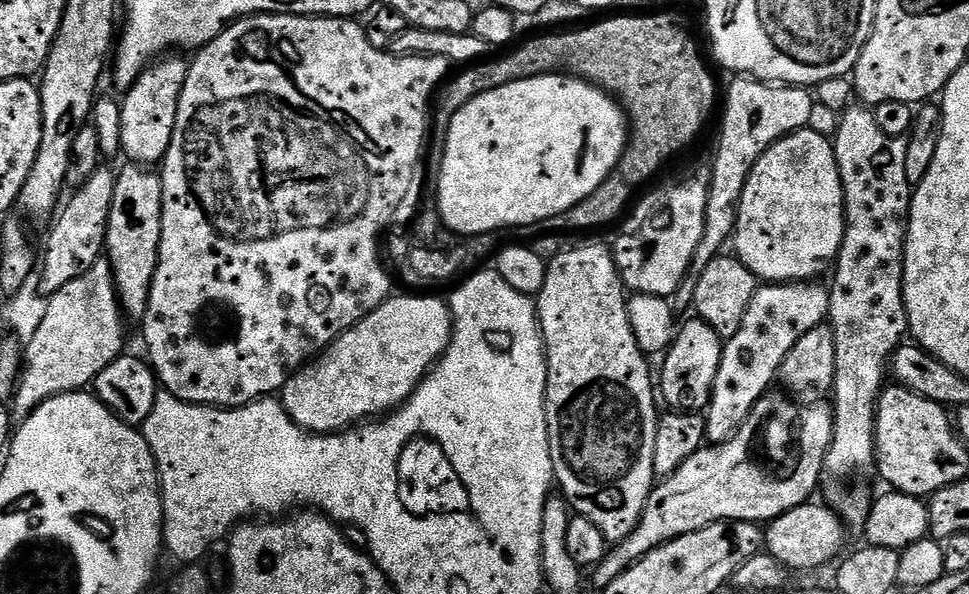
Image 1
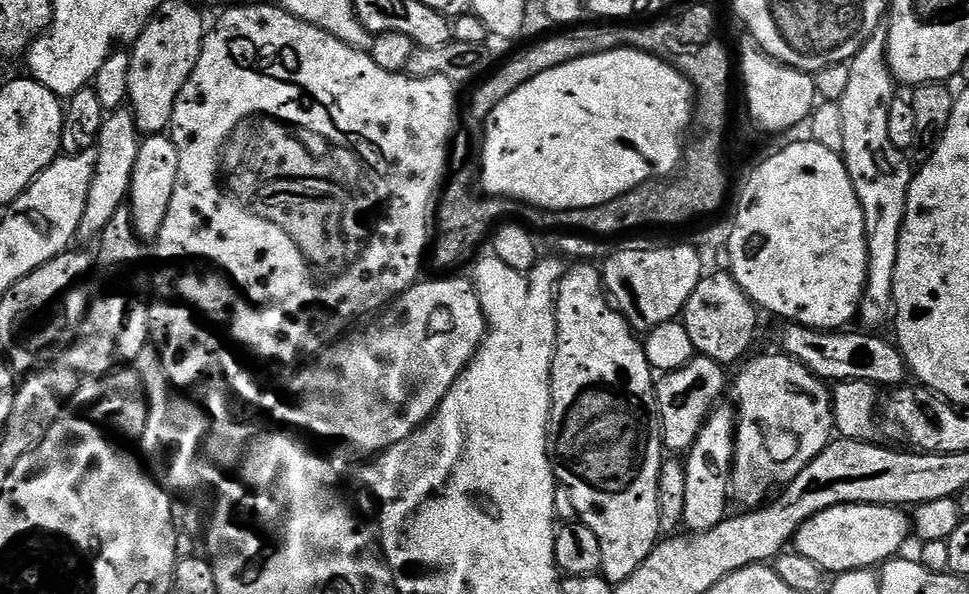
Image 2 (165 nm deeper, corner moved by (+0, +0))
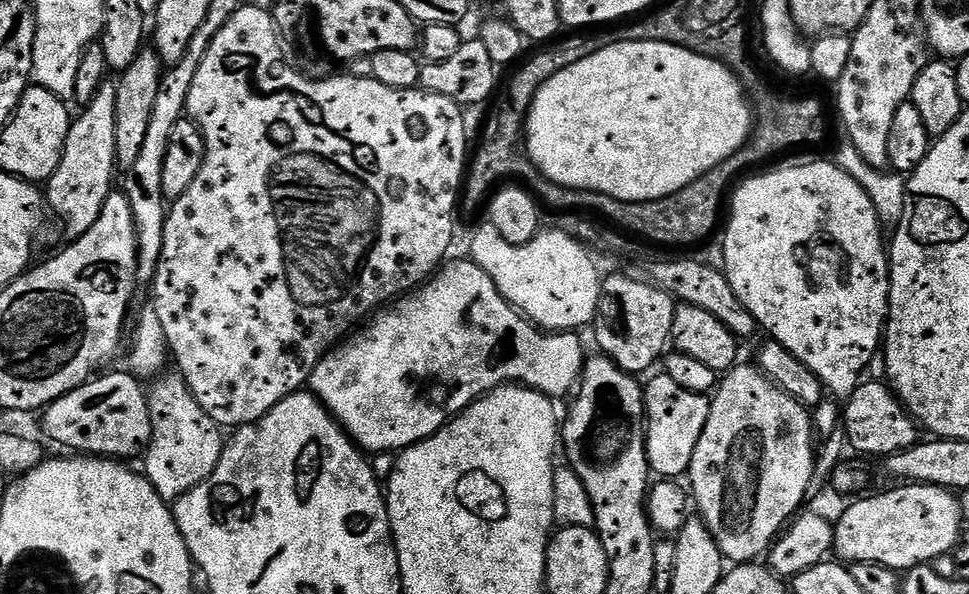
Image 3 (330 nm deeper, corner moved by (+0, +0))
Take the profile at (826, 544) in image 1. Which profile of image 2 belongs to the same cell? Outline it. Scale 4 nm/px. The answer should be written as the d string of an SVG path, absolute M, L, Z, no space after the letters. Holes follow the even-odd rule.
M843 504L809 518L796 532L794 550L802 554L802 558L810 558L810 562L814 562L814 566L818 566L824 574L853 572L859 568L875 569L899 553L896 551L907 542L908 532L910 536L909 513L899 507Z

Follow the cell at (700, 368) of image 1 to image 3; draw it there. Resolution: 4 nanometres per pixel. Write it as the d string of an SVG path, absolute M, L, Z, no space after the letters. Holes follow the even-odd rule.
M657 374L649 384L645 383L643 390L648 467L660 478L683 477L690 466L690 458L694 458L694 446L698 446L702 430L706 430L706 418L710 414L709 397L702 392L682 390L674 378L663 374Z

